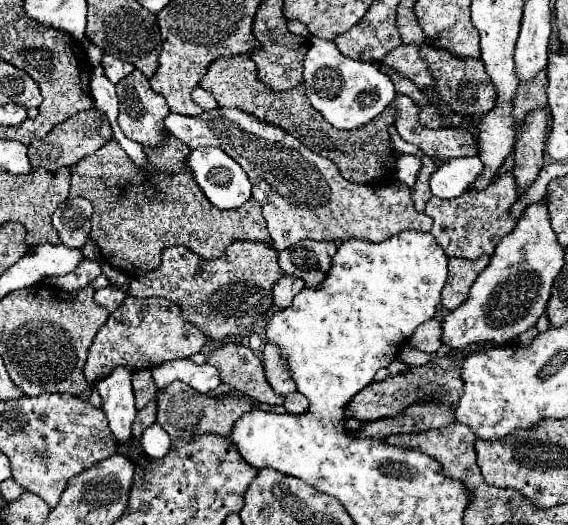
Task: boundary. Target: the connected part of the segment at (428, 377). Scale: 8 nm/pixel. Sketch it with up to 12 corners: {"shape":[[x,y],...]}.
{"shape":[[435,356],[421,368],[373,382],[345,416],[371,422],[411,402],[457,406],[463,358]]}

